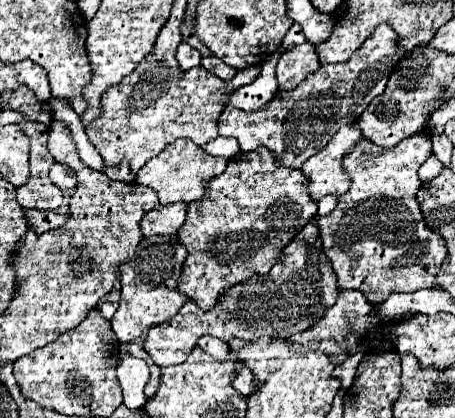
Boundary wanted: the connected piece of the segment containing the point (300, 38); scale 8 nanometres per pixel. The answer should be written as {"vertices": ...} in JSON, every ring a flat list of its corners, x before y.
{"vertices":[[294,23,294,25,288,29,288,33,286,33,286,37,284,37,284,45,282,45,280,51,288,49,288,47,296,47,296,45,300,45,300,43,304,43,304,41,306,41,306,39,304,39,304,33,302,33,300,25]]}

